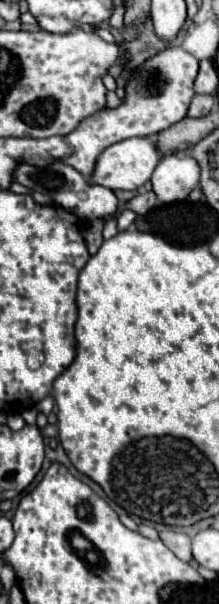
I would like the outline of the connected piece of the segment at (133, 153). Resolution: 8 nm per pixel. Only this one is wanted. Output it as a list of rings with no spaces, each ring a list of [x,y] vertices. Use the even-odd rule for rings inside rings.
[[[130,137],[130,139],[110,145],[98,157],[96,171],[90,177],[90,181],[104,185],[108,189],[140,189],[146,181],[150,181],[152,171],[156,169],[160,159],[162,159],[162,153],[158,151],[154,137]]]

